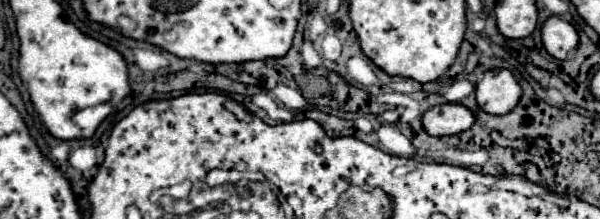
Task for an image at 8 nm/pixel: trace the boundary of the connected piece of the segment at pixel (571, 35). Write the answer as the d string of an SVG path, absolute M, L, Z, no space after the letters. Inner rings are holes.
M548 17L542 25L542 45L554 59L566 59L568 51L578 45L578 33L568 21Z

